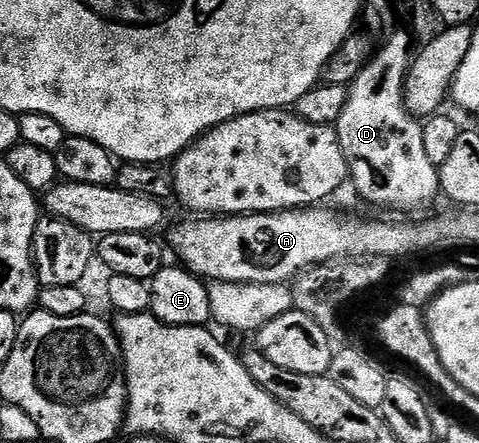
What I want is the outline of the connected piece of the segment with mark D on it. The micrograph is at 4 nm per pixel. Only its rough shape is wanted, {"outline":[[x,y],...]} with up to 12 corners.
{"outline":[[370,61],[335,129],[363,201],[441,188],[397,74]]}

